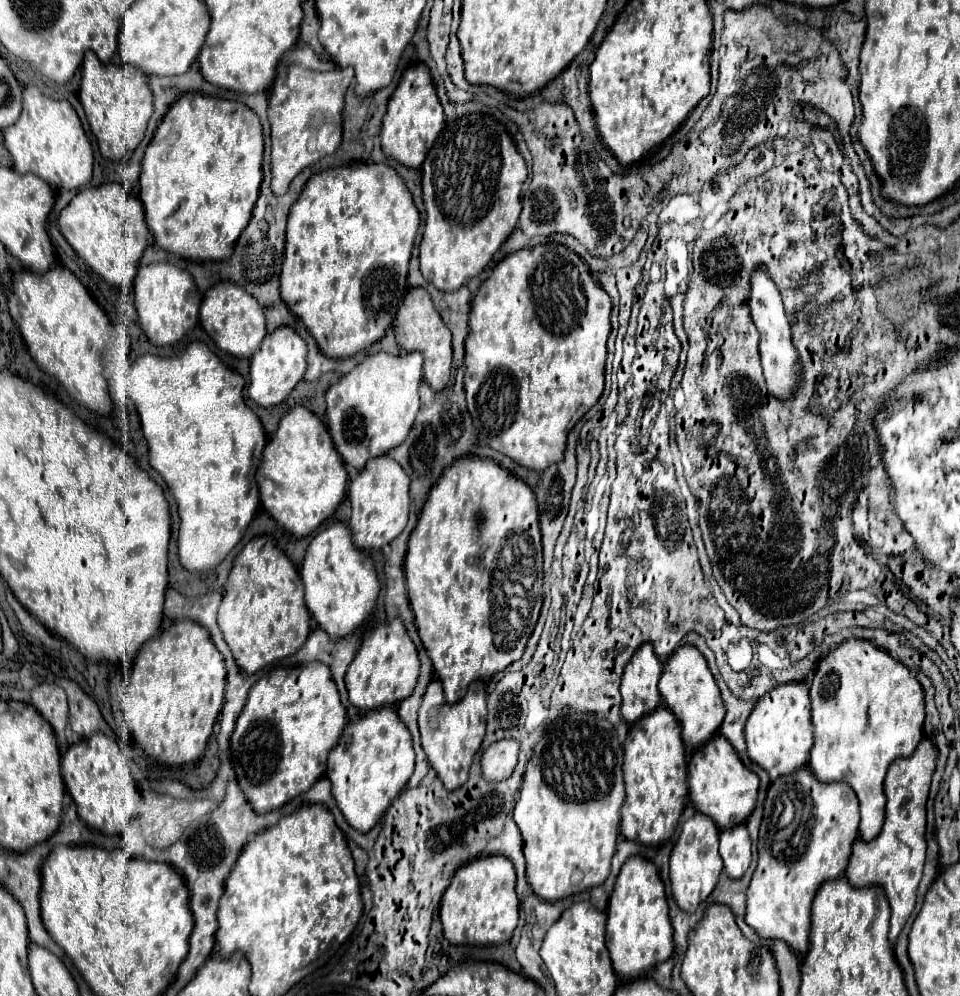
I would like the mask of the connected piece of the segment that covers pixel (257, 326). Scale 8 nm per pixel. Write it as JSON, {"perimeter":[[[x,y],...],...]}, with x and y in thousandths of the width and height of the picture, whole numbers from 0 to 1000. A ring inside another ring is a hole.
{"perimeter":[[[228,283],[216,291],[207,309],[207,321],[214,333],[224,341],[224,345],[247,359],[261,359],[278,335],[276,317],[270,303],[264,301],[264,297],[255,293],[255,289],[243,283]]]}

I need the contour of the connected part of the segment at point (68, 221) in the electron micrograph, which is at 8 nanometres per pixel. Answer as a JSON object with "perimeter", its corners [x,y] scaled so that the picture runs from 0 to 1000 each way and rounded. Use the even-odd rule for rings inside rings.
{"perimeter":[[[118,183],[107,185],[103,189],[93,189],[86,191],[84,197],[78,197],[70,209],[64,211],[61,215],[61,231],[70,239],[70,243],[76,247],[76,251],[114,285],[122,285],[128,291],[139,289],[139,279],[145,267],[145,259],[153,247],[153,225],[151,225],[151,215],[149,215],[149,205],[147,201],[138,194],[130,191],[128,185]]]}

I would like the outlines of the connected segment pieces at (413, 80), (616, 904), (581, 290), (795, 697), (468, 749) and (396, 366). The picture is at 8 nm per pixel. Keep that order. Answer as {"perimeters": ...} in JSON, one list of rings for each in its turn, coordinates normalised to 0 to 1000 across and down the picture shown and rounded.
{"perimeters":[[[[441,62],[426,66],[420,72],[409,96],[405,98],[403,112],[399,116],[399,127],[395,137],[399,155],[414,161],[420,167],[434,169],[443,161],[443,153],[451,147],[451,141],[459,133],[461,124],[464,124],[464,114],[455,98],[455,90],[451,86],[447,68]]],[[[657,859],[649,867],[632,910],[630,946],[636,956],[639,972],[649,982],[661,982],[699,960],[701,934],[697,926],[697,912],[691,886],[680,865],[668,859]]],[[[561,245],[555,249],[539,251],[539,253],[530,255],[528,259],[524,259],[518,265],[518,269],[514,271],[514,275],[501,285],[499,293],[493,299],[491,317],[489,317],[489,335],[484,341],[484,396],[486,396],[489,416],[493,418],[493,428],[497,430],[497,444],[530,458],[539,466],[553,470],[553,472],[564,472],[564,470],[570,470],[572,466],[580,466],[580,462],[584,462],[584,458],[586,458],[593,430],[599,424],[603,424],[607,416],[611,416],[611,412],[624,402],[624,398],[628,394],[632,337],[636,333],[634,317],[636,317],[634,295],[628,291],[628,287],[624,283],[620,283],[618,275],[609,267],[609,263],[603,259],[603,255],[599,255],[591,247]]],[[[822,685],[807,689],[799,697],[789,703],[780,723],[776,727],[776,743],[780,761],[791,767],[803,783],[809,779],[824,775],[826,771],[834,771],[843,763],[843,751],[847,749],[845,739],[845,701],[841,685]]],[[[449,683],[443,691],[436,709],[436,735],[439,735],[439,749],[445,757],[449,771],[455,775],[459,785],[466,793],[478,791],[489,777],[491,765],[495,755],[501,751],[501,743],[505,739],[505,721],[507,721],[507,707],[505,707],[505,687],[501,683],[489,689],[486,701],[468,709],[461,699],[461,691],[457,683]]],[[[393,353],[380,357],[366,373],[343,388],[341,402],[341,428],[347,440],[349,452],[357,462],[376,472],[382,462],[401,456],[422,442],[436,412],[436,386],[441,357],[439,353],[418,353],[414,357]]]]}

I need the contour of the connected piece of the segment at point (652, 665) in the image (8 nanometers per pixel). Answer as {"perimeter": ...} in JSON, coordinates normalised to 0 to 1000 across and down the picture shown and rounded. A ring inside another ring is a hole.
{"perimeter":[[[676,645],[668,647],[659,655],[647,681],[647,719],[651,725],[659,727],[659,723],[666,723],[672,715],[680,715],[680,711],[689,707],[689,697],[684,691],[689,671],[689,663],[682,659]]]}

